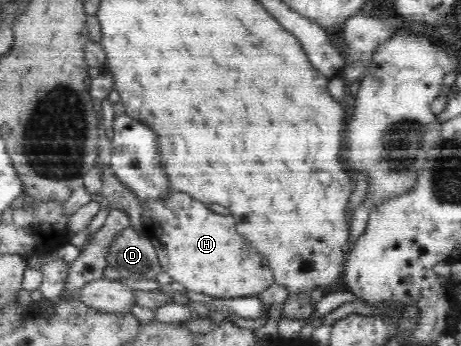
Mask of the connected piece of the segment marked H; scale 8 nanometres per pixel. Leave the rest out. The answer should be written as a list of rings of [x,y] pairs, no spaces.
[[[184,192],[172,193],[168,199],[139,204],[142,207],[142,232],[156,248],[161,269],[174,281],[182,283],[186,290],[195,292],[197,297],[256,297],[275,281],[267,260],[236,233],[236,221],[230,215],[217,214],[208,204]]]

